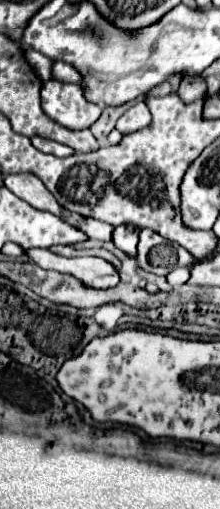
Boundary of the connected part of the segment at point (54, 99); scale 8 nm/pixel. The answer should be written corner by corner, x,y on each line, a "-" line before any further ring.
48,80
42,86
40,94
44,114
68,130
90,128
100,118
100,106
86,102
80,86
56,80

